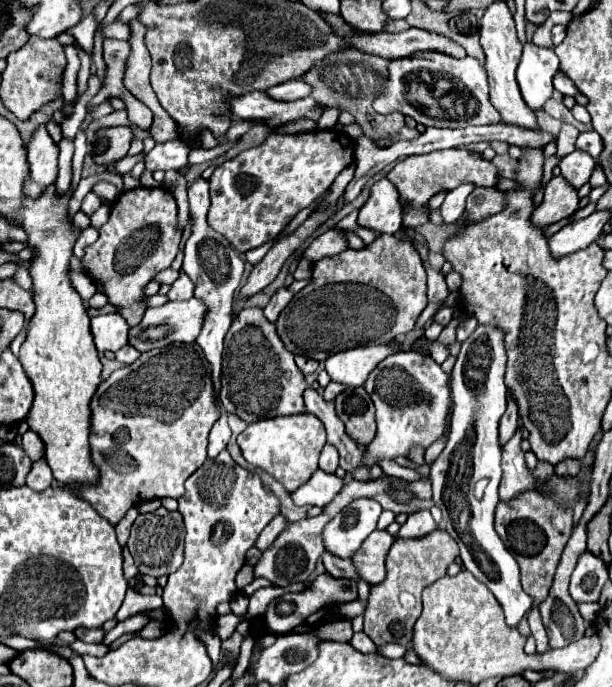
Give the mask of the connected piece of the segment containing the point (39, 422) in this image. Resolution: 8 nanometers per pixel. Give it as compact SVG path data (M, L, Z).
M51 187L41 199L33 199L33 203L25 203L25 211L21 211L21 225L29 233L29 247L37 251L35 259L31 261L31 277L33 277L33 299L35 299L35 315L29 321L29 333L25 343L21 345L19 359L35 387L35 401L27 415L27 423L31 431L35 431L45 443L45 461L53 471L53 477L67 485L69 489L79 485L95 485L99 481L99 469L91 461L91 447L89 447L89 433L91 433L91 399L101 383L101 361L95 349L95 343L89 335L89 315L83 305L79 293L71 287L69 281L69 257L73 255L75 239L79 237L79 229L73 229L71 219L67 215L67 203L71 193L65 197L55 195L55 187Z

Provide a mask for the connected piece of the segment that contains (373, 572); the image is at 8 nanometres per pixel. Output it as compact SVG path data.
M373 531L361 545L361 551L353 555L355 567L361 571L361 579L377 585L385 581L385 557L393 545L393 537L387 531Z

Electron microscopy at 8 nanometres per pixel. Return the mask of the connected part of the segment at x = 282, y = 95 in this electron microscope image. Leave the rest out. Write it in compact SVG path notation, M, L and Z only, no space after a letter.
M295 79L289 83L281 83L281 87L271 87L269 95L273 99L301 99L311 93L311 85L307 85L303 79Z

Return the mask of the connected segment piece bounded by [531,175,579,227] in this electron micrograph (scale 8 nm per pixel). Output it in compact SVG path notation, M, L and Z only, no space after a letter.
M561 175L553 177L549 181L549 185L545 187L543 203L535 209L531 223L537 227L553 225L553 223L573 215L577 205L579 205L577 191L573 191L573 187L569 187L569 183L565 183L565 179L561 179Z

